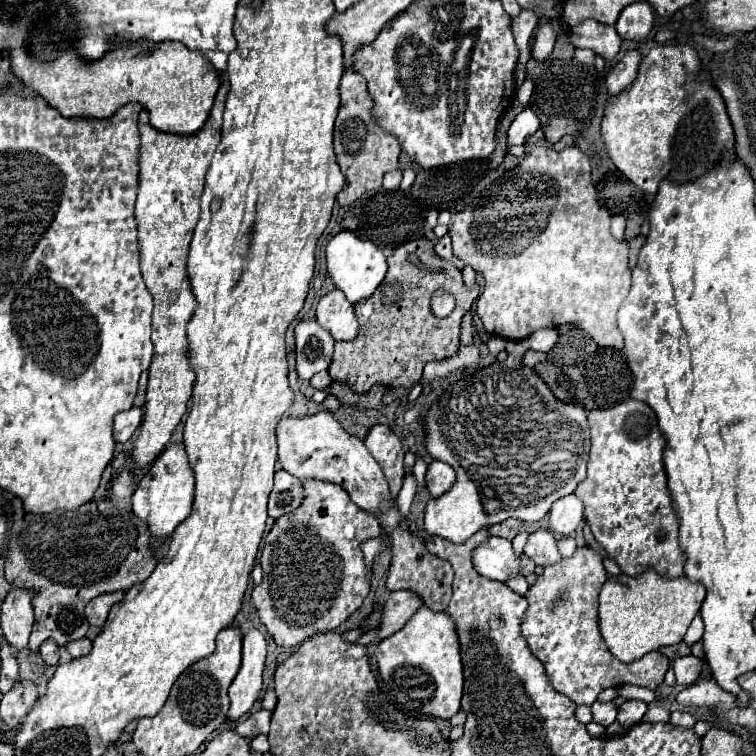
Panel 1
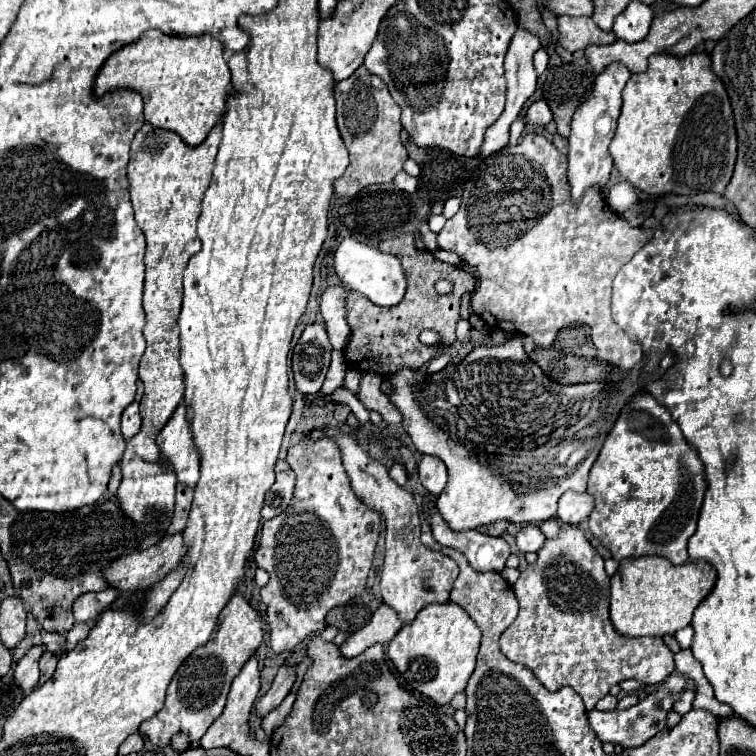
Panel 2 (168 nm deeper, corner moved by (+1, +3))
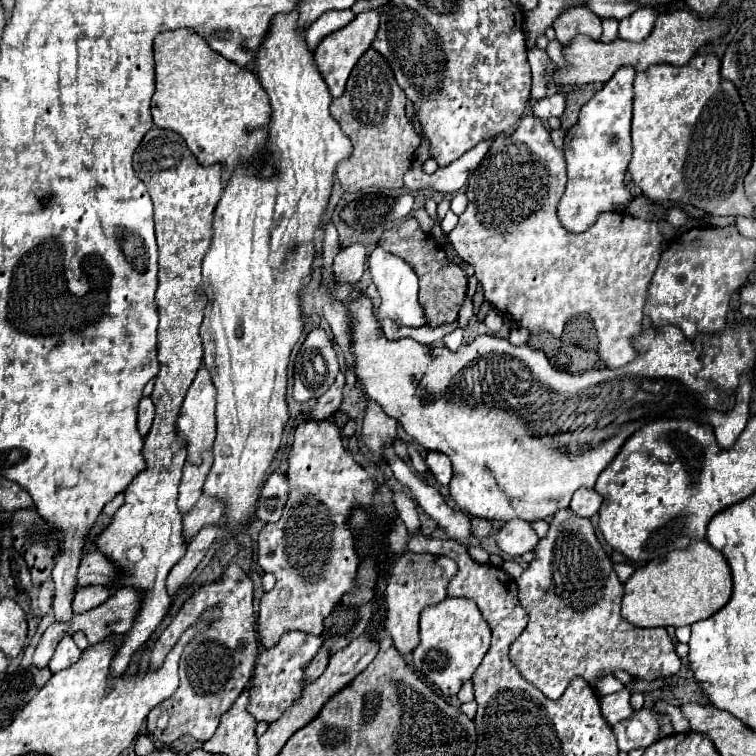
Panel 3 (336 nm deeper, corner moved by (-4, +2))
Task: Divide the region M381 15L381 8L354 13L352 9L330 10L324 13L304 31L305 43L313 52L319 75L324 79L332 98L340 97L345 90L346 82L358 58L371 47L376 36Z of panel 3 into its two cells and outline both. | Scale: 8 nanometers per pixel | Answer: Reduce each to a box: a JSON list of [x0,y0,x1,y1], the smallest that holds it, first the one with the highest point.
[[304,9,357,52],[313,8,381,98]]

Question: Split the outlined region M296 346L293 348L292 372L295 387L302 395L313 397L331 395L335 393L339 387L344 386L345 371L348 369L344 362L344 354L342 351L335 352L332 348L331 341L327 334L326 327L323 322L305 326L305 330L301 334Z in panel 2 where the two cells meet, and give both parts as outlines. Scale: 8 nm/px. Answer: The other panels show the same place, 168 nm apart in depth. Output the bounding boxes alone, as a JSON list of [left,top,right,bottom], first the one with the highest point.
[[292,323,334,397],[319,351,347,396]]

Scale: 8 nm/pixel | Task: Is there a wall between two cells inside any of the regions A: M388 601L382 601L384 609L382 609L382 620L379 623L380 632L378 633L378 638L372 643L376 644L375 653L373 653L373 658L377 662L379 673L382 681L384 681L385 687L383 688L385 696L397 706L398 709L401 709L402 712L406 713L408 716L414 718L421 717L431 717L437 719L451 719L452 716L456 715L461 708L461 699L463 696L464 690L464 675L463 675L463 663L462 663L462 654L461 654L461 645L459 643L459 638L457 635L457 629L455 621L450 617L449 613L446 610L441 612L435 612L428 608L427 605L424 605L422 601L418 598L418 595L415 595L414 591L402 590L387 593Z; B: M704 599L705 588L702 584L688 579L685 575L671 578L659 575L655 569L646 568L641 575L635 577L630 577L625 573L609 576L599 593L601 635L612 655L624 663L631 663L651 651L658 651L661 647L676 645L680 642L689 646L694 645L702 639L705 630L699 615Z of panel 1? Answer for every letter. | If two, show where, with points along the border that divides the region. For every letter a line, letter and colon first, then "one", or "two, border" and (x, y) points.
A: two, border (422, 603), (396, 632), (383, 638), (376, 645)
B: two, border (698, 613), (683, 635), (683, 641)

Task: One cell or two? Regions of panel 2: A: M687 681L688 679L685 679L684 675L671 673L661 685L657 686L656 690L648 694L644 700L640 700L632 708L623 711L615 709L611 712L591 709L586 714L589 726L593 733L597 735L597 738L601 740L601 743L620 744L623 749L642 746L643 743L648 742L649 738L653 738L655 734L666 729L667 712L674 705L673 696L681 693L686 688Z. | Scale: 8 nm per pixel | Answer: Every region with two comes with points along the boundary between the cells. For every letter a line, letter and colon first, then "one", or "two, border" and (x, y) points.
A: one

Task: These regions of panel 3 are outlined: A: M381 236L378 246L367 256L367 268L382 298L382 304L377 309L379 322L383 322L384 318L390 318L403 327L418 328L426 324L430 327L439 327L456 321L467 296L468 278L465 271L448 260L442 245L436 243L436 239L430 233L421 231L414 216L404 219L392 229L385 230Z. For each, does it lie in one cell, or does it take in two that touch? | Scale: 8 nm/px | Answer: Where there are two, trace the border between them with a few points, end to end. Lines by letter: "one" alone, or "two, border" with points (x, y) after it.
A: two, border (378, 246), (381, 245), (401, 257), (411, 266), (418, 279), (418, 298), (427, 323)

